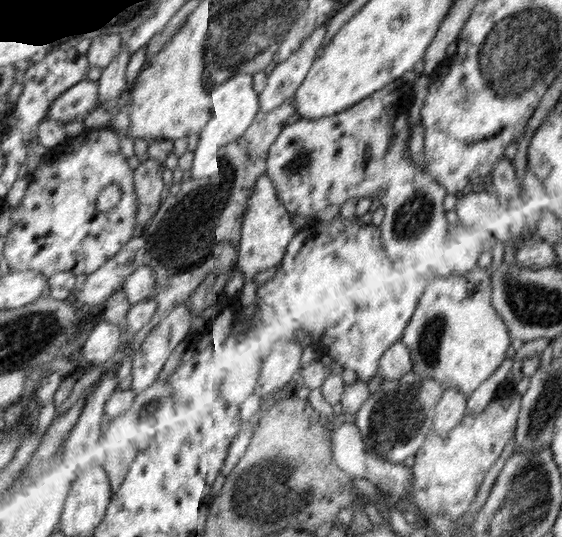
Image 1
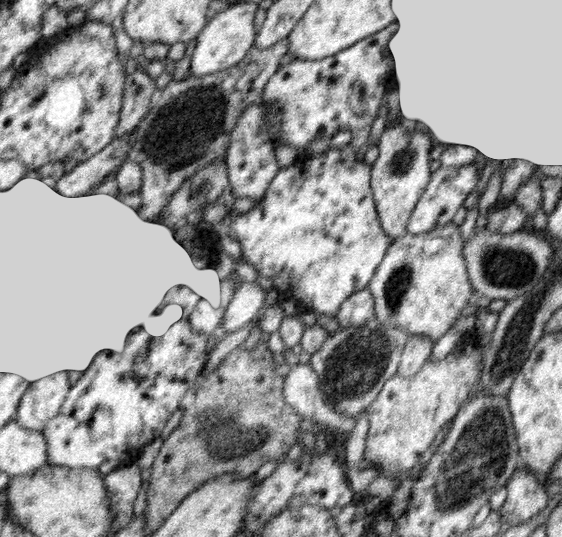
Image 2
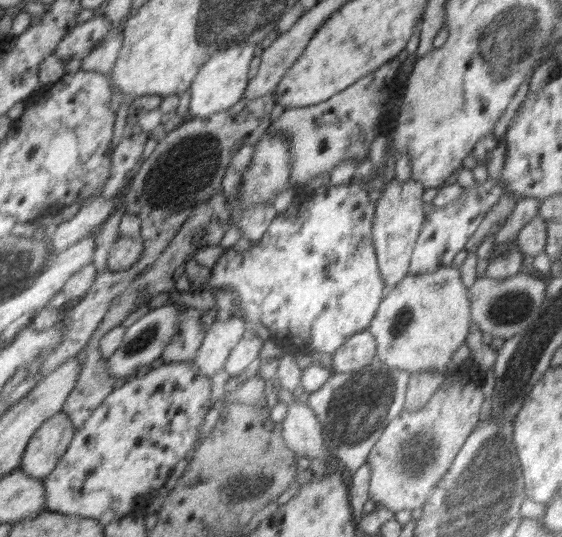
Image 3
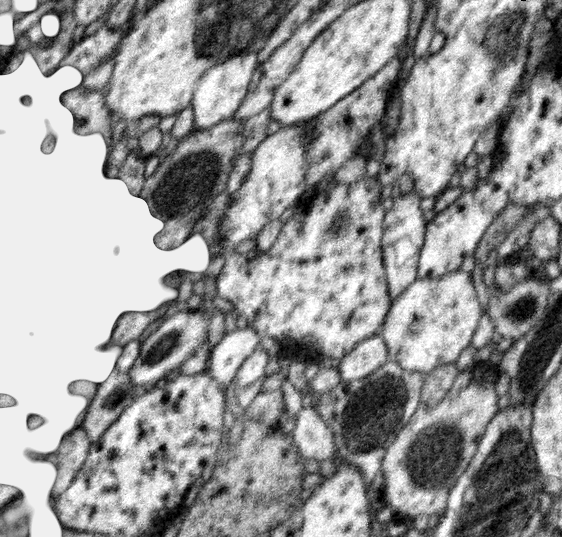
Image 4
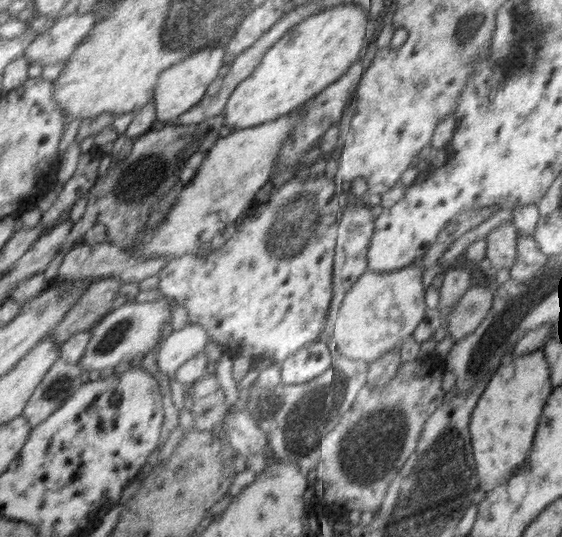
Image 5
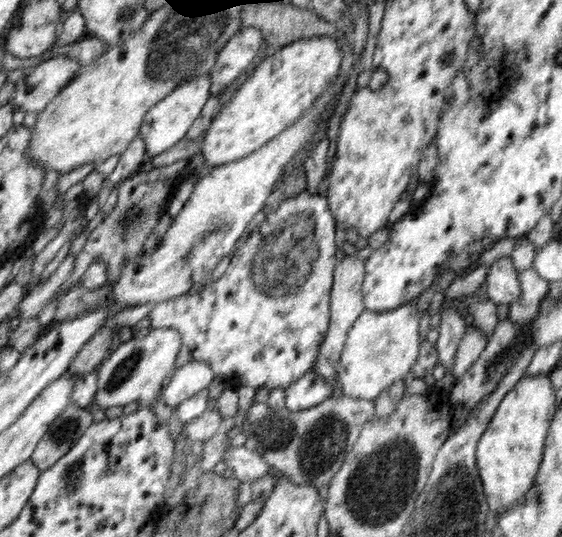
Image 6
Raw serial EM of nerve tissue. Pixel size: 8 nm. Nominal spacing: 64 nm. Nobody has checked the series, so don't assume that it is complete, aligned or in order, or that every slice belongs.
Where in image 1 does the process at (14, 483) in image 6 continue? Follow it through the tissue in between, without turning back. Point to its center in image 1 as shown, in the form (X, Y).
(87, 508)

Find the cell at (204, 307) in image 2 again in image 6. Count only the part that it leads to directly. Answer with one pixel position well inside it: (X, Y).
(194, 376)

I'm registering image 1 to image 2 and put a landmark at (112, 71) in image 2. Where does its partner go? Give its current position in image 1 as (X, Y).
(115, 178)

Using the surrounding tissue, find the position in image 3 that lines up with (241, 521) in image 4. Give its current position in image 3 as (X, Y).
(222, 510)

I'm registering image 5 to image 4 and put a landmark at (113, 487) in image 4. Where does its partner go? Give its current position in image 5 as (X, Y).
(50, 477)

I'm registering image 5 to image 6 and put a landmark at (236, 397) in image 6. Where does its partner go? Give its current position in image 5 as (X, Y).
(231, 365)

